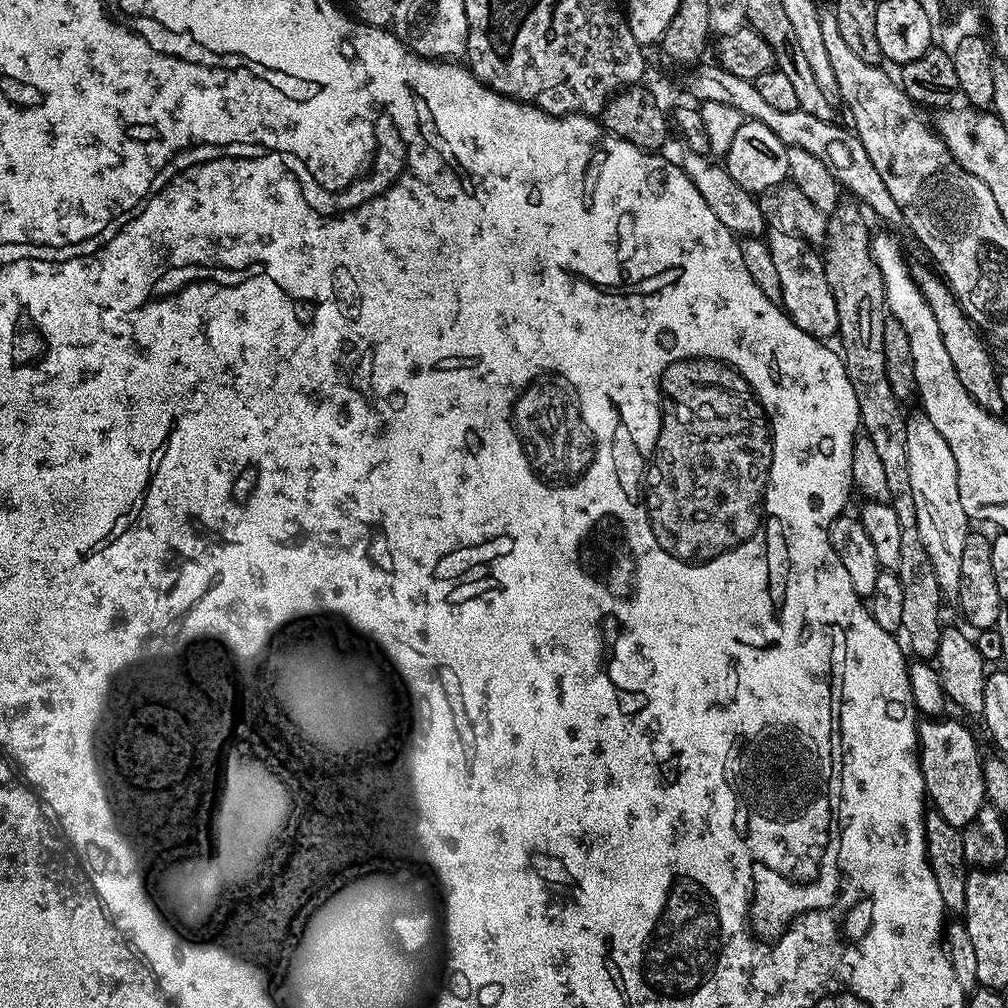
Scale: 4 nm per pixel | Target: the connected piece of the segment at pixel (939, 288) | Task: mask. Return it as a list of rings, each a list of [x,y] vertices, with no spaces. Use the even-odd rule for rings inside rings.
[[[913,263],[911,265],[912,277],[922,298],[926,298],[926,306],[930,306],[938,322],[938,331],[942,333],[942,343],[946,346],[946,355],[950,357],[950,363],[954,365],[954,374],[958,374],[958,382],[962,382],[966,392],[986,411],[992,415],[1003,415],[1005,409],[1002,406],[1000,376],[993,349],[987,348],[989,345],[985,337],[960,309],[960,304],[956,301],[953,292],[948,289],[947,282],[937,275],[927,263],[925,264]]]

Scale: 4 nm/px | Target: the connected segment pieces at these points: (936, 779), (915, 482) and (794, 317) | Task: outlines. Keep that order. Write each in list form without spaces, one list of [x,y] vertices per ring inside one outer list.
[[[924,718],[918,724],[918,755],[924,790],[931,807],[950,826],[964,829],[986,803],[984,760],[972,732],[949,718]]]
[[[916,410],[907,417],[907,458],[909,459],[910,487],[913,489],[918,532],[927,556],[934,566],[941,597],[952,602],[959,599],[963,543],[972,530],[971,521],[963,509],[958,489],[958,466],[946,438],[935,429],[922,410]]]
[[[769,231],[766,243],[772,252],[774,267],[778,269],[778,282],[782,282],[779,303],[794,326],[798,326],[798,330],[806,330],[806,334],[816,340],[827,341],[828,336],[835,337],[839,330],[838,309],[827,282],[823,255],[793,232]]]

